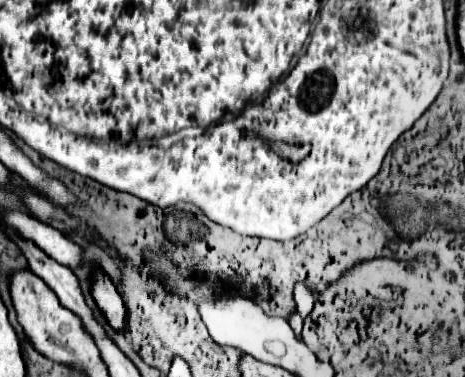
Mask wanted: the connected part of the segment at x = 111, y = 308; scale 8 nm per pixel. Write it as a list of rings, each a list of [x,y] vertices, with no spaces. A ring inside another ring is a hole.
[[[95,272],[93,276],[93,298],[97,306],[103,310],[107,322],[119,332],[125,330],[125,316],[127,316],[125,304],[113,282],[103,272]]]

